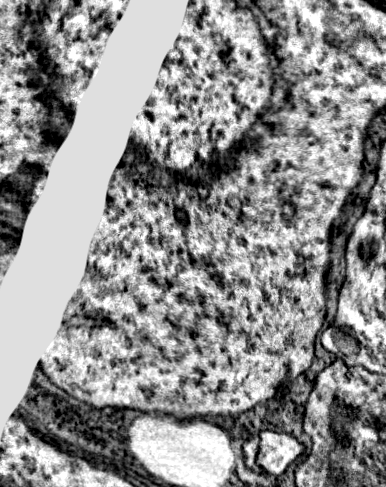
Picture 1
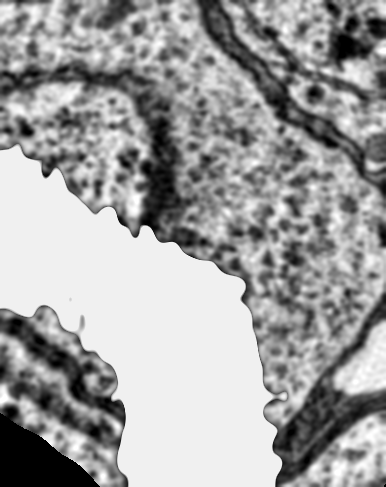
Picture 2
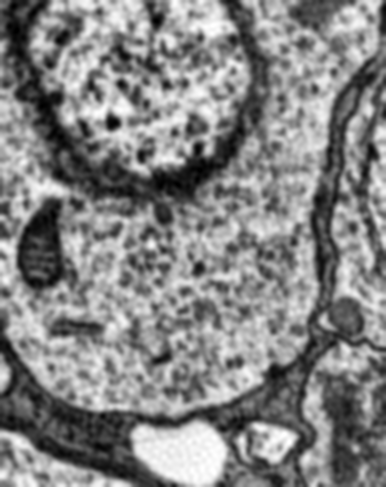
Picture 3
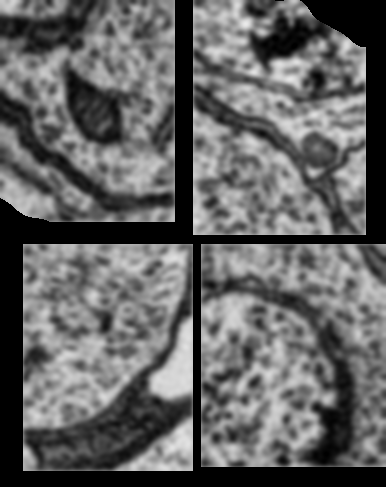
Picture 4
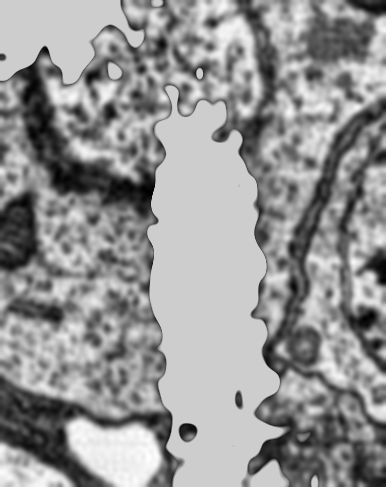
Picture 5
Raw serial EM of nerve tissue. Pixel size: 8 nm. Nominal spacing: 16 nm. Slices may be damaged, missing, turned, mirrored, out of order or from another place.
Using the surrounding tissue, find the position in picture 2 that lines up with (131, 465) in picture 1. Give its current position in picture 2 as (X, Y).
(361, 402)

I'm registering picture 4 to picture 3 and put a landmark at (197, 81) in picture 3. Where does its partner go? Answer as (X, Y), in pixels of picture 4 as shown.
(265, 368)

